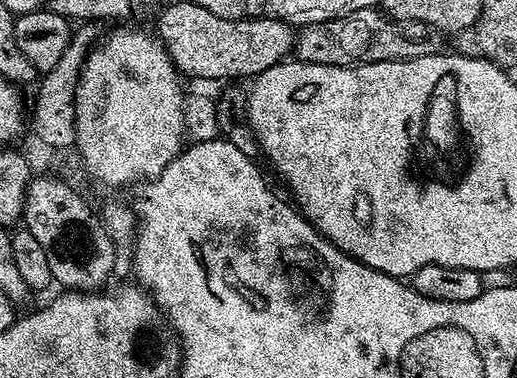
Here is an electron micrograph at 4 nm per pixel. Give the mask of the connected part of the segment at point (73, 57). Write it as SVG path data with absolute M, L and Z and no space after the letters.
M91 23L76 28L71 34L69 47L65 47L65 55L61 55L57 67L42 74L38 82L39 90L35 93L35 110L30 110L29 125L35 128L35 137L43 145L51 149L71 149L75 143L75 92L79 86L79 77L83 73L83 64L87 62L87 54L96 44L96 26Z

